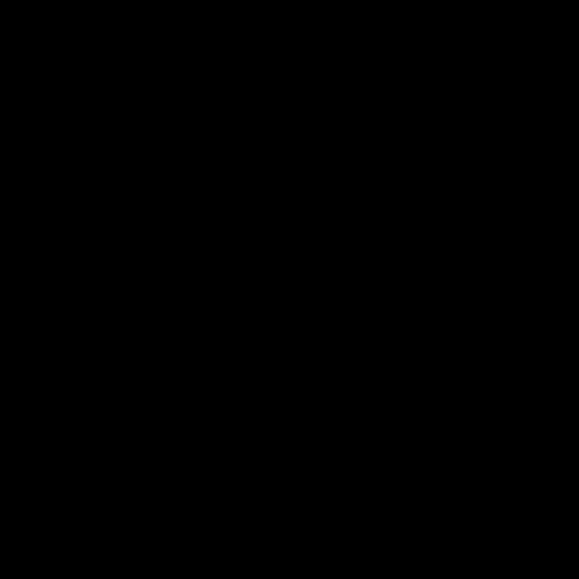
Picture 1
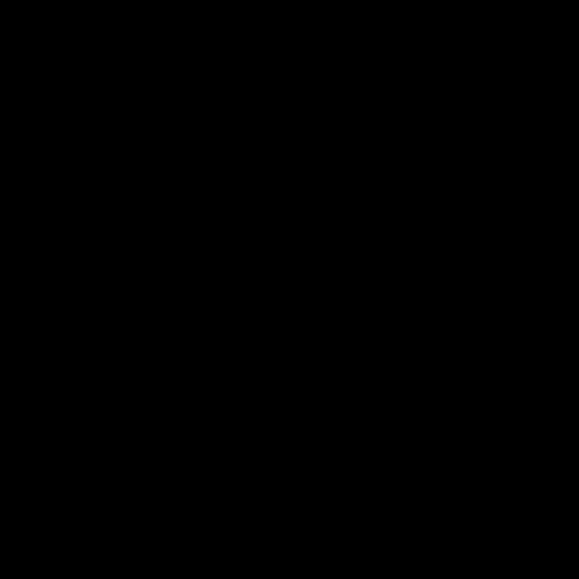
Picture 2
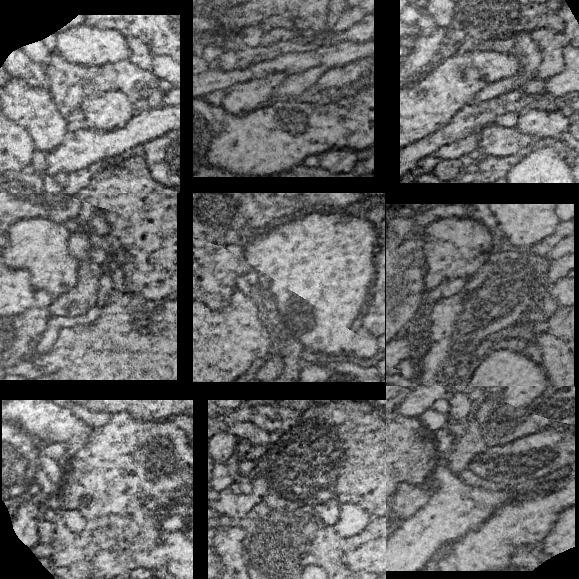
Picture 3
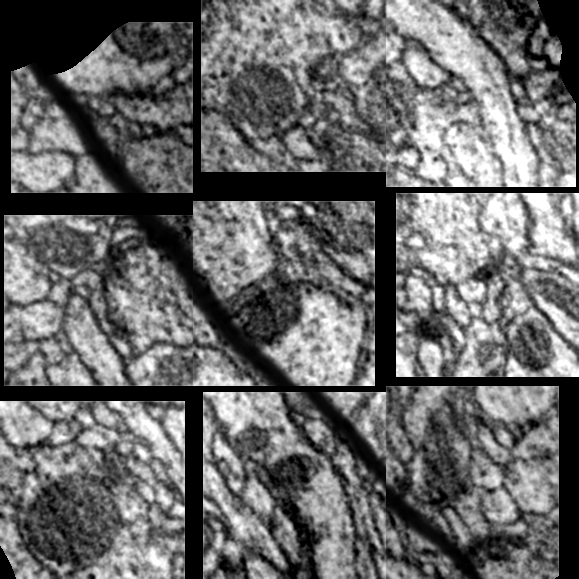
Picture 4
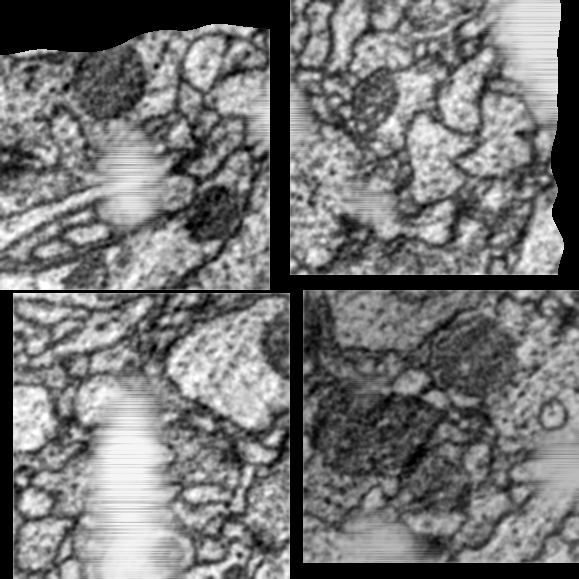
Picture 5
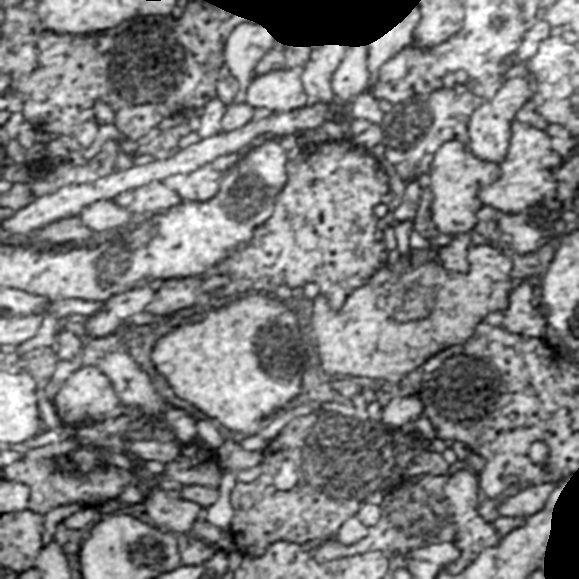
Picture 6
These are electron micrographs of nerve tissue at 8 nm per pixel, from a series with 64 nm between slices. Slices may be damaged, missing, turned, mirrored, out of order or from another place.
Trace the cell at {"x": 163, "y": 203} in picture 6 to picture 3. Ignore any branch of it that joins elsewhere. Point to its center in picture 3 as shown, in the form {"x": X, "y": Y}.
{"x": 298, "y": 83}

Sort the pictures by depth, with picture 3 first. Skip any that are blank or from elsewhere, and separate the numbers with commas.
3, 4, 6, 5

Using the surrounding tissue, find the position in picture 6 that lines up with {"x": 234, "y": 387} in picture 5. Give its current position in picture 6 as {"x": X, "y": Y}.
{"x": 222, "y": 388}

